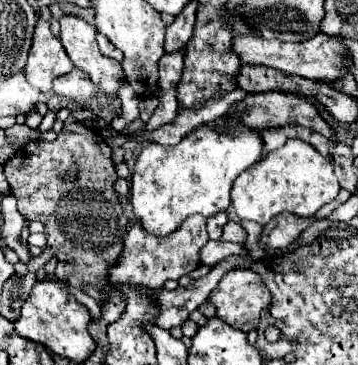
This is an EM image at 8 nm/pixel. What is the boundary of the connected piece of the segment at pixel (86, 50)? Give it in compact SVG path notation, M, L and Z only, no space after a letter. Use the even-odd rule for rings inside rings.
M63 16L59 24L59 40L65 46L73 64L87 72L91 82L99 86L103 94L115 98L119 88L123 86L123 68L117 60L111 60L99 52L95 28L77 16Z

